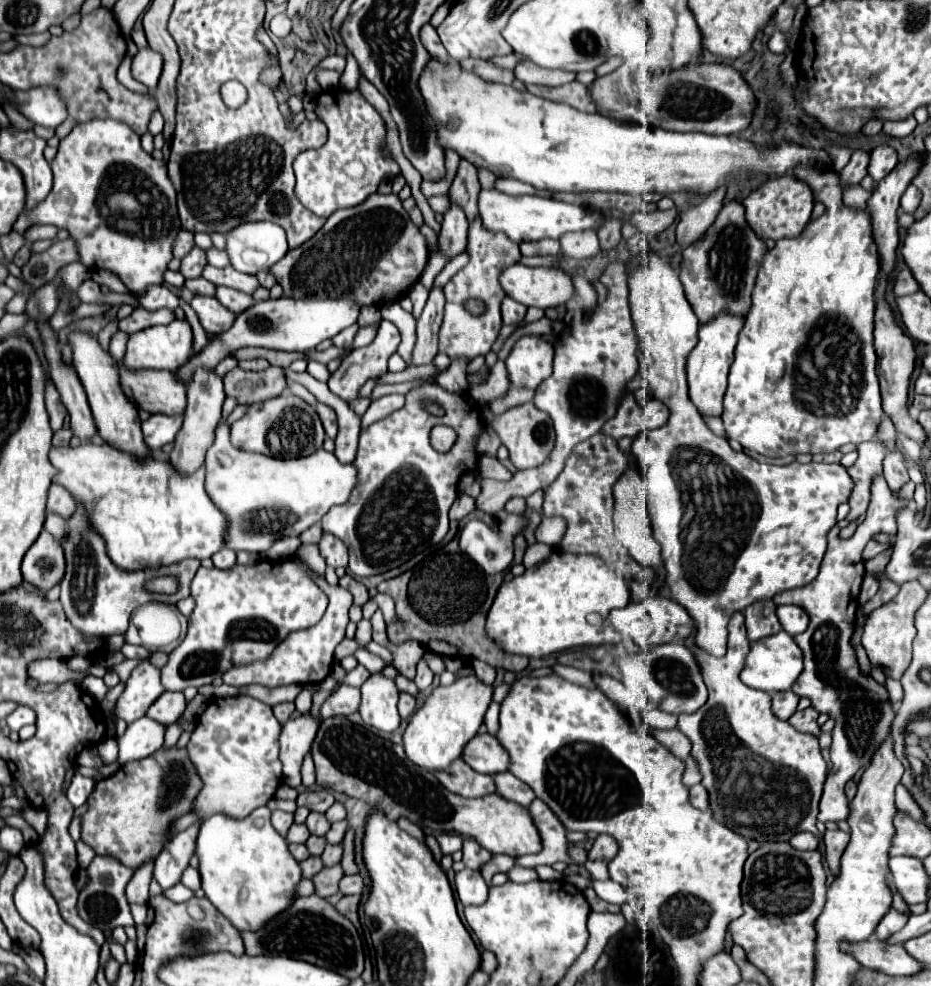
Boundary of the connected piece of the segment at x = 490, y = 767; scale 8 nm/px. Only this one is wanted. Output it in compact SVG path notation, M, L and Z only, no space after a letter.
M477 734L469 746L465 746L463 758L481 774L501 774L511 766L507 750L491 734Z

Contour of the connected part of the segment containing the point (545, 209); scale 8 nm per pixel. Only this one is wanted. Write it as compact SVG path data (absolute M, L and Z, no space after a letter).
M481 190L479 194L479 214L483 226L493 232L505 232L513 242L529 242L529 240L561 240L567 232L579 230L595 230L597 222L601 220L601 212L589 210L585 206L575 206L569 202L541 198L541 196L511 196L499 190Z

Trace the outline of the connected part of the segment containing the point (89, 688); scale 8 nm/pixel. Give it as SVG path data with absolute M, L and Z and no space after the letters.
M92 675L86 676L82 680L81 686L83 690L98 702L101 702L103 698L107 696L107 692L109 692L109 688L107 688L107 684L103 682L103 679L99 679Z

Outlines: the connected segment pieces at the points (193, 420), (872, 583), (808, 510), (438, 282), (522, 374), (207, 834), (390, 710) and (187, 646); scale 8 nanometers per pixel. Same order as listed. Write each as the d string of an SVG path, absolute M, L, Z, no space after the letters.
M197 368L193 372L193 378L187 386L187 412L183 428L179 430L175 438L175 448L169 456L169 462L177 466L181 472L193 472L199 466L203 466L205 452L213 444L215 428L221 420L221 406L225 402L225 390L223 390L223 378L213 368Z
M865 576L865 582L861 586L861 594L859 594L859 604L865 604L869 598L873 598L879 590L879 578L875 576Z
M649 252L647 254L647 262L635 262L629 268L629 306L631 306L633 322L635 322L637 334L639 334L639 348L641 348L641 356L643 356L641 362L645 366L645 378L647 378L651 390L653 390L653 396L657 400L661 400L669 408L669 420L667 420L665 426L649 430L649 432L643 432L641 438L637 436L635 442L633 442L633 454L637 458L641 476L643 476L643 480L647 484L647 500L649 500L649 510L651 510L653 538L661 544L661 556L663 556L665 572L667 572L665 580L667 580L667 586L669 586L669 592L671 592L673 600L677 600L689 612L689 616L695 620L695 626L697 626L695 644L699 648L703 648L705 652L709 652L711 656L723 656L725 648L727 648L727 622L731 620L731 616L735 612L743 612L749 604L757 602L757 600L769 600L769 598L773 598L779 592L807 586L809 582L813 582L813 578L817 578L821 560L823 560L825 550L827 550L827 534L837 524L837 508L839 508L839 504L847 502L851 492L853 492L853 480L851 480L851 476L847 474L847 470L841 464L817 464L817 462L809 462L809 464L793 462L789 466L759 464L757 460L749 458L745 452L735 452L725 438L715 436L707 428L703 416L697 412L697 408L693 406L693 402L687 396L687 374L685 374L687 356L697 346L699 322L697 322L697 316L691 310L691 304L685 298L683 284L679 280L679 274L673 270L669 258L661 256L659 252Z
M463 252L463 254L459 254L459 256L455 256L445 268L443 268L443 272L435 278L435 282L433 282L433 288L441 288L441 286L445 286L445 282L463 266L467 262L467 254Z
M523 336L513 346L505 364L511 386L535 390L553 374L553 346L537 336Z
M267 806L255 808L245 818L231 818L227 814L213 814L203 820L197 836L195 856L199 858L199 874L203 880L205 896L211 904L227 918L237 930L259 930L273 914L285 910L289 902L295 898L295 886L301 880L299 862L287 850L287 842L281 834L277 834L269 822L271 810Z
M371 674L369 680L361 686L359 714L363 718L363 724L381 732L395 732L401 724L401 718L397 714L397 698L399 692L391 678Z
M287 558L281 562L261 560L251 566L233 566L229 570L219 568L199 568L193 582L191 582L191 596L195 600L193 612L187 616L189 628L185 640L169 654L169 662L161 668L161 682L165 690L181 692L187 686L205 686L211 684L215 678L223 676L223 672L245 666L257 660L269 658L273 650L297 630L305 630L317 624L327 608L325 592L313 582L309 576L309 566L301 558Z

